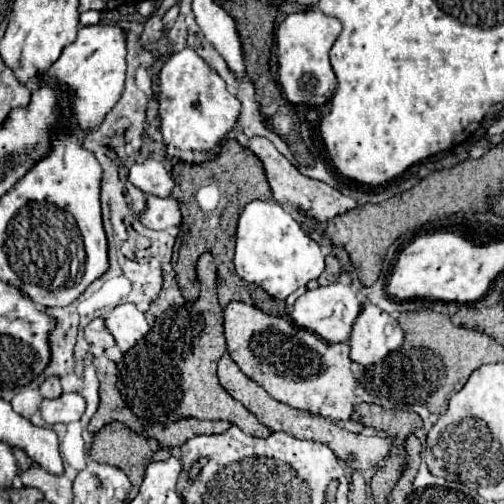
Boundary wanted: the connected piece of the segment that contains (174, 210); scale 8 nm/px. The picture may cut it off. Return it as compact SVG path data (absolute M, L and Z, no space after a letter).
M147 195L147 207L141 213L141 223L147 229L169 229L181 223L181 211L179 211L179 203L171 197L155 197L155 195Z

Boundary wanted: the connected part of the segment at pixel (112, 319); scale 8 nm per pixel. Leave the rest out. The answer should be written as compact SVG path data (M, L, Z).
M133 303L117 305L111 313L107 313L105 325L121 351L129 351L149 331L143 313Z

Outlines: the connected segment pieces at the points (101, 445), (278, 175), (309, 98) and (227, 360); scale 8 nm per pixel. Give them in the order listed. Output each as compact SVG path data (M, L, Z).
M109 423L93 439L89 457L97 463L113 465L125 471L133 485L129 495L129 499L133 499L143 481L145 467L157 449L157 441L133 433L131 429L123 427L123 423Z
M251 137L247 147L255 153L255 157L263 163L265 167L265 175L267 175L267 181L271 185L271 191L273 191L273 199L277 203L281 203L283 207L289 207L289 209L295 209L295 211L303 211L305 215L309 217L315 217L317 221L321 223L327 223L329 219L333 219L335 215L339 213L345 213L349 209L355 209L357 207L357 201L349 195L343 195L341 191L337 191L335 187L323 183L323 181L317 181L317 179L311 179L307 175L301 175L275 147L271 141L267 141L265 137Z
M309 9L285 17L277 27L277 65L279 85L289 103L325 105L337 87L335 73L329 65L329 51L341 33L341 23L323 15L319 9Z
M229 355L221 357L219 361L219 369L217 369L217 377L219 377L219 383L221 387L239 403L243 403L245 409L249 409L261 425L265 425L267 429L271 431L283 431L287 435L293 435L297 439L307 439L307 441L317 441L317 443L323 443L327 445L341 461L345 461L351 469L355 471L365 471L365 469L371 469L371 467L377 467L391 451L391 441L383 435L355 435L355 433L349 433L341 427L337 427L333 421L321 417L321 415L311 415L307 411L299 411L299 409L293 409L285 403L279 403L275 399L271 399L265 389L261 389L257 383L253 383L249 377L245 377L241 373L241 369L233 363L233 359Z

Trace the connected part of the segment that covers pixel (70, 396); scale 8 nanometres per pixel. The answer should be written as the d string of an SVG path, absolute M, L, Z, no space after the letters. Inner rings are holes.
M63 393L57 399L43 399L39 411L49 425L79 421L85 411L85 399L79 393Z

